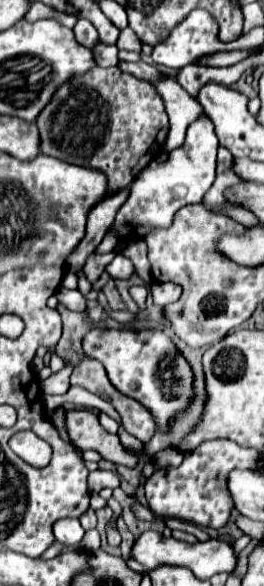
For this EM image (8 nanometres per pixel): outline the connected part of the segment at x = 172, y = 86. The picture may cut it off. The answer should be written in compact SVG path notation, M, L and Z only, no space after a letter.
M164 76L162 80L154 82L154 86L158 88L158 94L164 98L166 112L170 116L170 132L164 148L166 152L172 152L174 148L182 146L186 128L200 116L204 116L204 108L200 108L198 100L188 96L188 92L184 92L184 88L180 88L176 78L172 76Z

